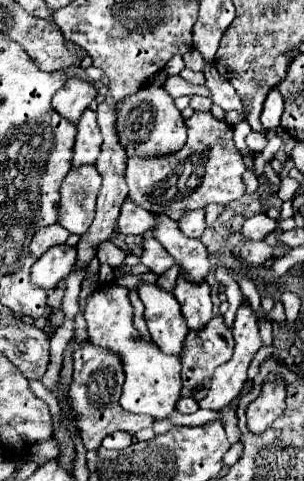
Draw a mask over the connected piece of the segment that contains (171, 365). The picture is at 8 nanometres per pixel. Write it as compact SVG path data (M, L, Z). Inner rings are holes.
M115 281L101 285L87 297L85 321L87 321L87 343L103 347L119 355L125 371L123 395L119 405L129 413L145 413L155 419L163 419L175 411L175 403L181 397L181 359L179 355L163 355L155 343L145 341L133 327L133 307L129 291Z

